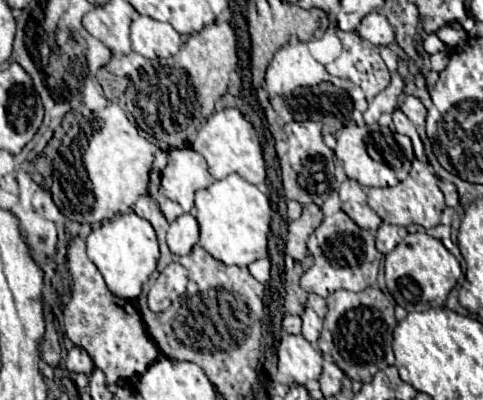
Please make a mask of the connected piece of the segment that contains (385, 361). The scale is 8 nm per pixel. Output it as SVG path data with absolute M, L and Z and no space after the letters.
M379 287L363 289L361 293L349 293L339 289L327 297L329 313L323 319L323 331L319 335L319 349L329 353L339 369L353 381L371 381L373 375L395 363L391 351L393 329L397 325L393 303Z

